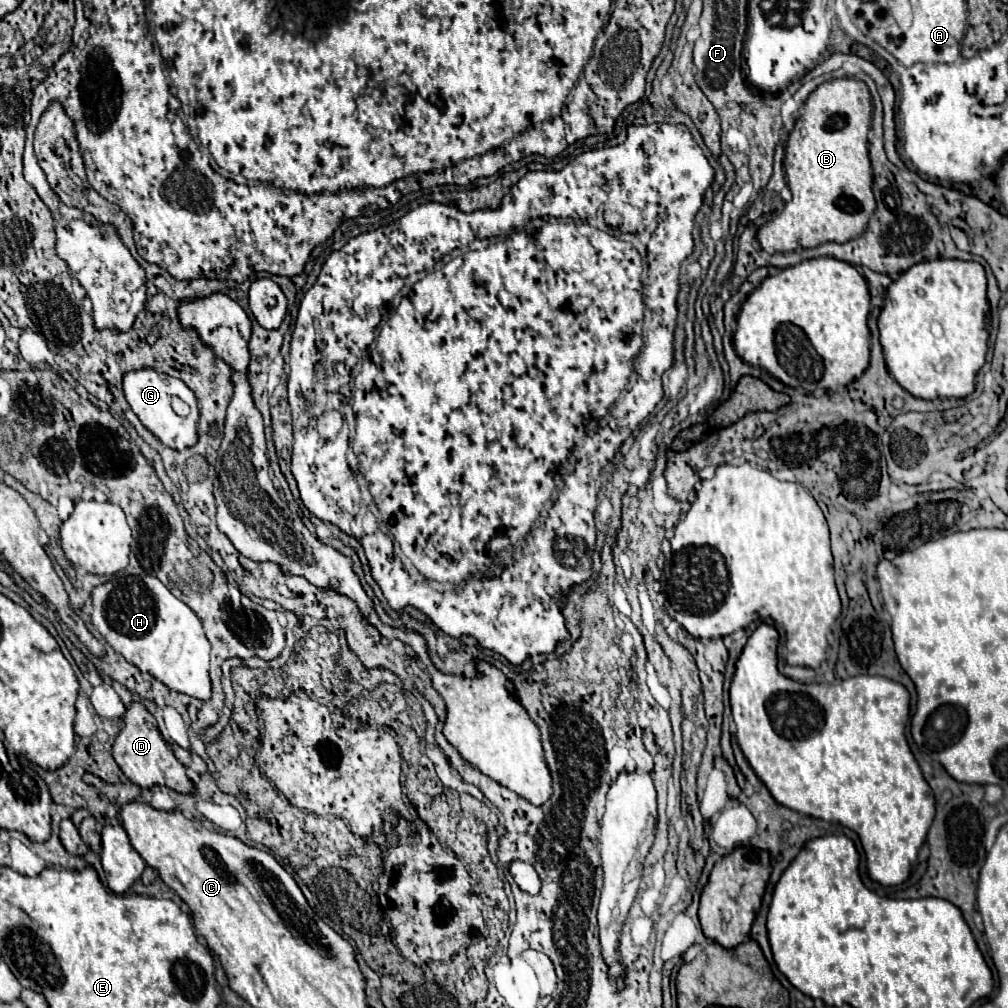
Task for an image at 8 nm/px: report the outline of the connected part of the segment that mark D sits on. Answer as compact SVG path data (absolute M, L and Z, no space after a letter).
M133 702L131 708L127 708L127 716L123 718L123 728L113 744L113 758L117 766L123 770L123 774L137 786L147 786L147 788L167 786L181 794L195 794L195 784L187 778L185 766L173 756L171 746L163 740L157 720L139 702Z

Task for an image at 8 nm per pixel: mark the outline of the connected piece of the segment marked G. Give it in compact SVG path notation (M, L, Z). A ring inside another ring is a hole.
M139 368L129 370L123 374L123 392L131 406L131 410L137 414L137 418L169 448L183 450L197 440L197 420L199 420L199 408L195 394L177 378L171 378L167 374L161 374L153 368ZM171 396L179 396L183 402L189 404L189 414L179 416L171 408Z

